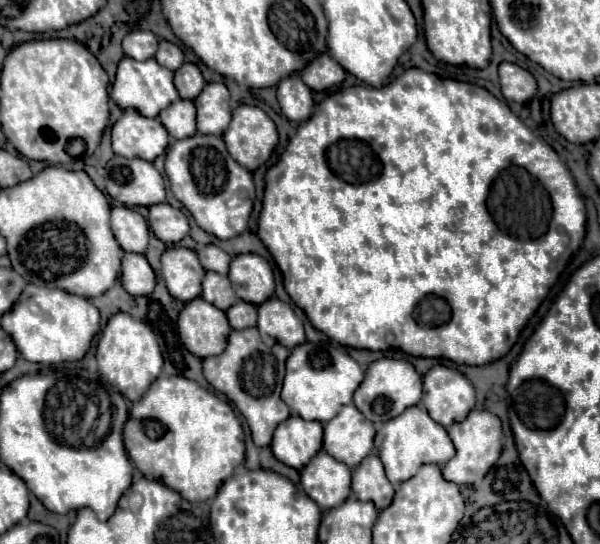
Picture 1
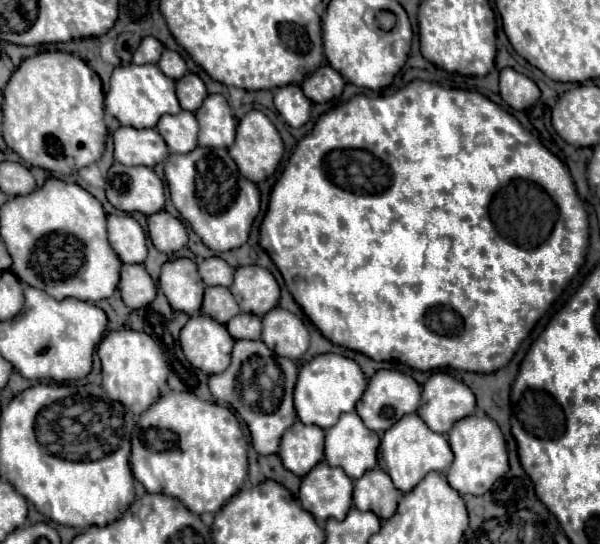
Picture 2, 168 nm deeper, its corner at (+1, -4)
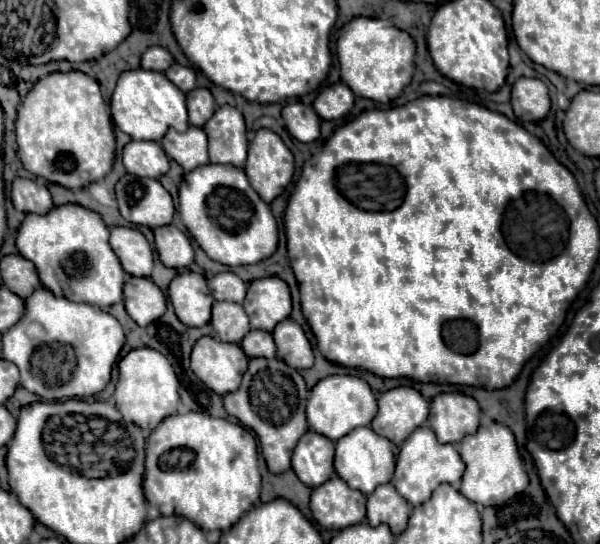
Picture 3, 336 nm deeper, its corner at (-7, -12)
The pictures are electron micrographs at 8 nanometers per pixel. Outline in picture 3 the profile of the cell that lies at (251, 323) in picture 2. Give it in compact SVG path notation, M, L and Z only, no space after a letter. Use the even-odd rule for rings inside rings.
M249 330L245 340L241 340L241 348L249 358L263 356L263 358L273 358L275 356L275 344L271 332L257 332Z

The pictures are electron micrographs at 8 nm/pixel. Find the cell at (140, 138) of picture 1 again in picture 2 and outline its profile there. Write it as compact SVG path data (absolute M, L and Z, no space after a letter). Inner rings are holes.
M121 126L113 134L115 160L125 166L149 166L163 162L167 156L167 144L157 136L157 130L137 130Z

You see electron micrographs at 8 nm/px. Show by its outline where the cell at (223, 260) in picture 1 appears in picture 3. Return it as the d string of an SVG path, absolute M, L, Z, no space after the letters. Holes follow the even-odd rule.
M219 272L209 280L209 288L215 300L243 302L245 292L247 292L247 282L243 282L233 272Z

